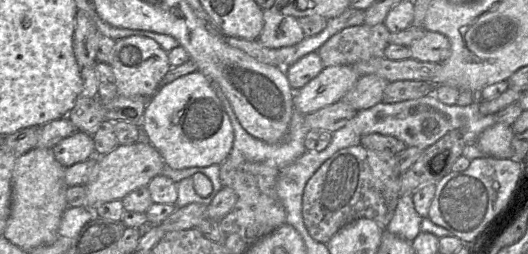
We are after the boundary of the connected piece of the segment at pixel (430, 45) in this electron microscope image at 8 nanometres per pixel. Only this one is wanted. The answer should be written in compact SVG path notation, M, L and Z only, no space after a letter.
M426 31L422 38L414 41L409 49L411 58L421 62L441 63L451 53L449 39L438 32Z

